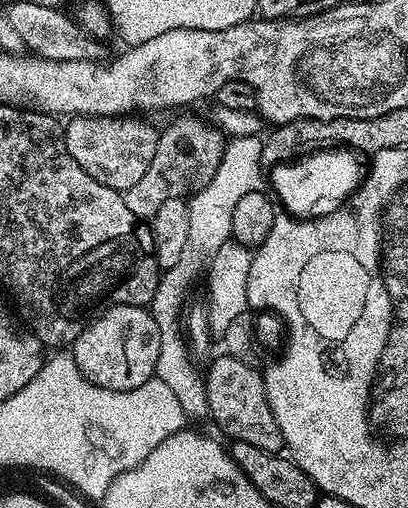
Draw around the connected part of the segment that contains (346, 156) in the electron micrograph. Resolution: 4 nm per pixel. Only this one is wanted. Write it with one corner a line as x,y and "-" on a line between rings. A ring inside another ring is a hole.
343,148
322,150
271,167
268,172
268,182
279,198
277,201
284,204
283,209
287,213
293,217
320,218
336,211
355,193
363,181
364,164
361,162
363,161
355,151

